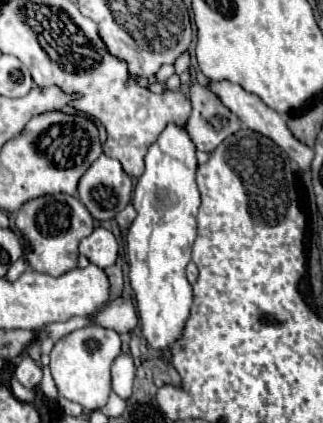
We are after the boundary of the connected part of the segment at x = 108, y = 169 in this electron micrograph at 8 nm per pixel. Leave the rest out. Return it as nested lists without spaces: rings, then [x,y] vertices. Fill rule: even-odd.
[[[102,154],[78,182],[78,198],[94,220],[112,220],[132,196],[132,180],[120,162]]]

